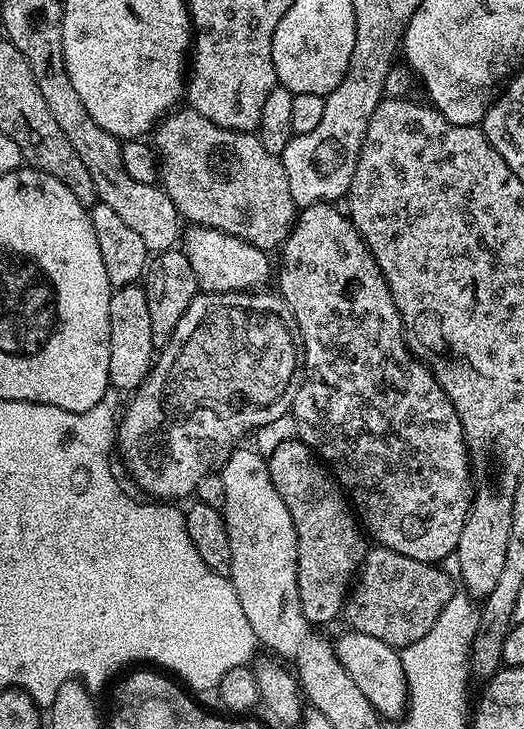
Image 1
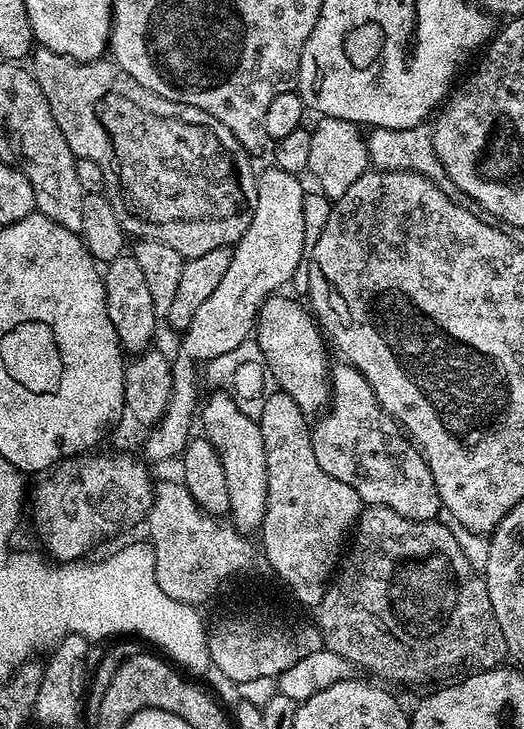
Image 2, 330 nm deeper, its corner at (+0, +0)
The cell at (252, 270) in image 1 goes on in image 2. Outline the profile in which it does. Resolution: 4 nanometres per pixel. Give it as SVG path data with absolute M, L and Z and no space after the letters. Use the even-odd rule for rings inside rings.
M273 294L261 304L254 339L264 352L266 362L276 379L277 389L290 394L290 398L298 402L304 413L319 413L330 404L329 349L326 347L322 329L311 311L284 295Z

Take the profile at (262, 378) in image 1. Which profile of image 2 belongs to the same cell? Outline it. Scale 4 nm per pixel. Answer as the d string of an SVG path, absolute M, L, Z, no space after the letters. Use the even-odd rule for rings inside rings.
M97 451L95 454L81 454L75 458L65 458L61 460L55 468L51 469L51 471L49 471L47 475L43 477L43 480L45 479L44 484L37 486L36 493L34 493L33 496L31 493L30 512L32 508L32 524L34 527L36 527L36 532L38 535L40 535L41 542L44 543L45 549L43 548L43 551L47 553L47 555L51 557L53 561L71 562L87 557L89 555L87 552L90 551L95 544L100 544L103 542L103 540L108 540L111 538L111 536L116 536L119 534L119 532L124 532L127 530L127 528L134 527L135 524L143 525L145 523L148 512L151 510L154 489L154 479L152 480L151 474L148 473L149 465L145 463L145 461L141 459L139 455L136 455L137 457L131 456L131 451L107 451L108 452Z

